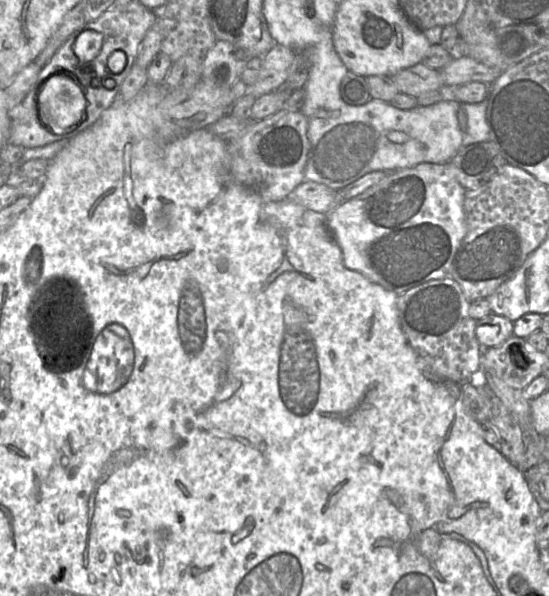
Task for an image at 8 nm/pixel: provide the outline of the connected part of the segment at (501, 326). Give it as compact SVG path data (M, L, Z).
M491 313L476 321L476 338L483 349L503 344L513 336L514 324L504 316Z

